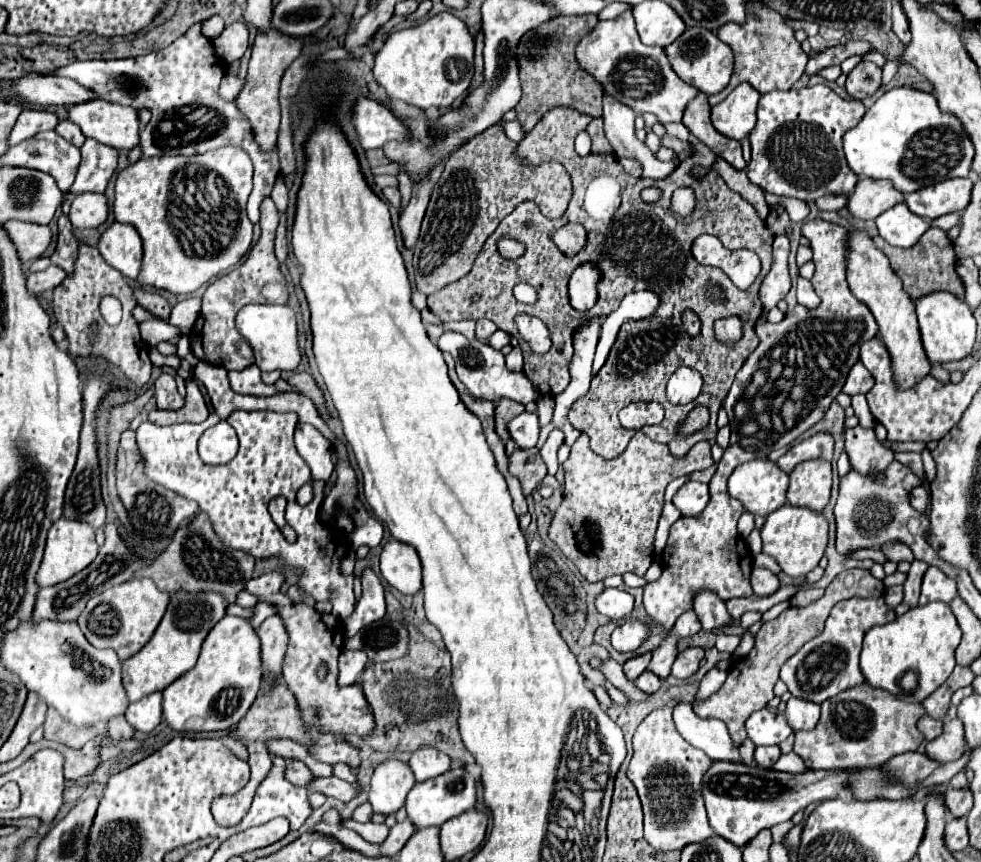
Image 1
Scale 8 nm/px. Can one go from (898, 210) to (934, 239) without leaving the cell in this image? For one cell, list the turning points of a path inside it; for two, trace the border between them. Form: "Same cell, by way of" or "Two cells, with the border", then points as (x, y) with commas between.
Two cells, with the border (879, 235), (893, 247), (908, 249), (913, 248), (932, 226)

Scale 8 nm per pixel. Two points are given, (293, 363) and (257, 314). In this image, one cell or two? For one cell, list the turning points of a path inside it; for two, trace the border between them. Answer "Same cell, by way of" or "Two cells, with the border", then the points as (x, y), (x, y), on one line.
Same cell, by way of (278, 334)

